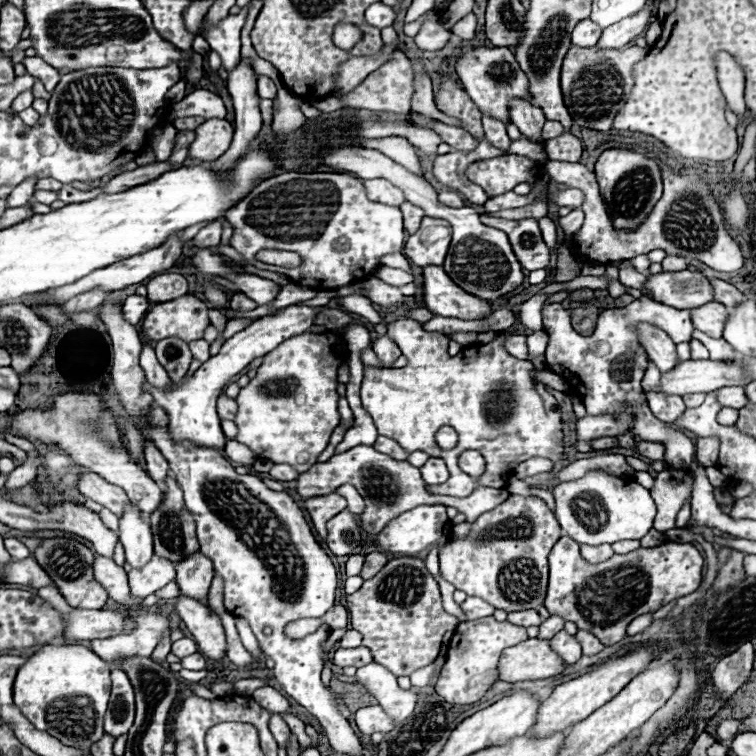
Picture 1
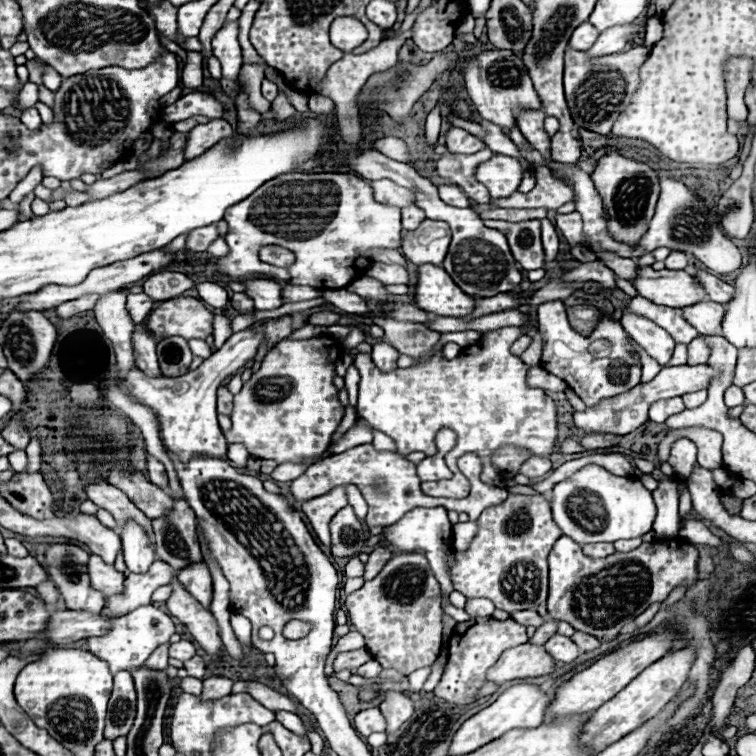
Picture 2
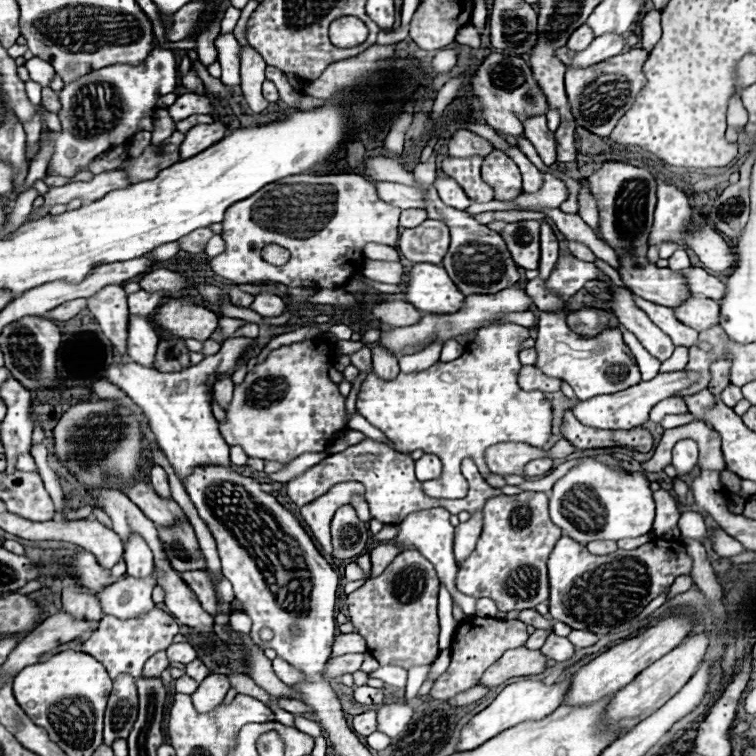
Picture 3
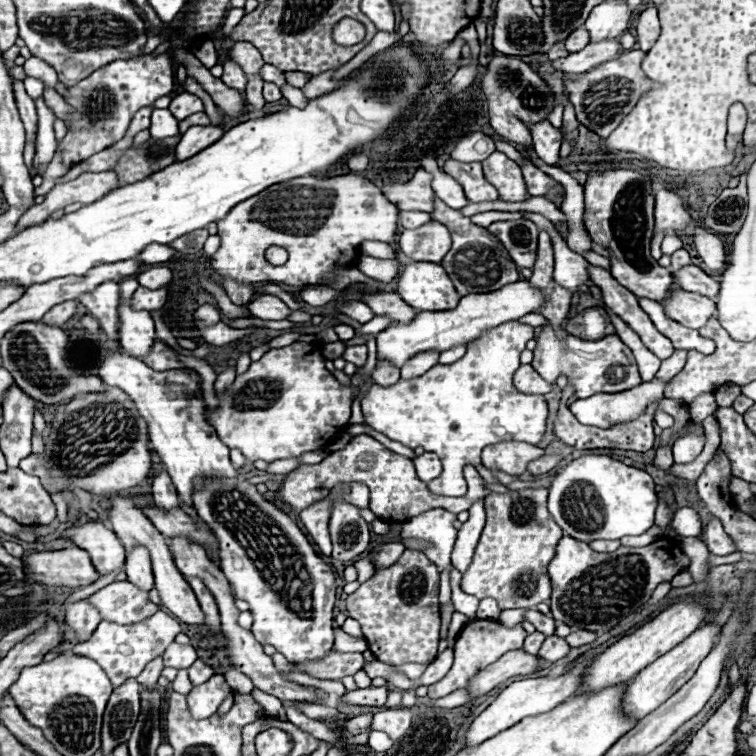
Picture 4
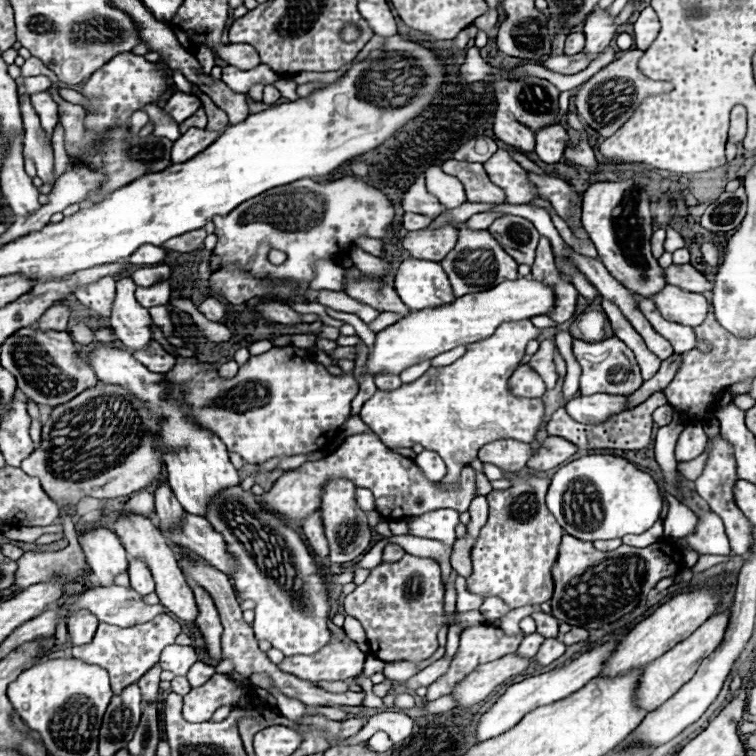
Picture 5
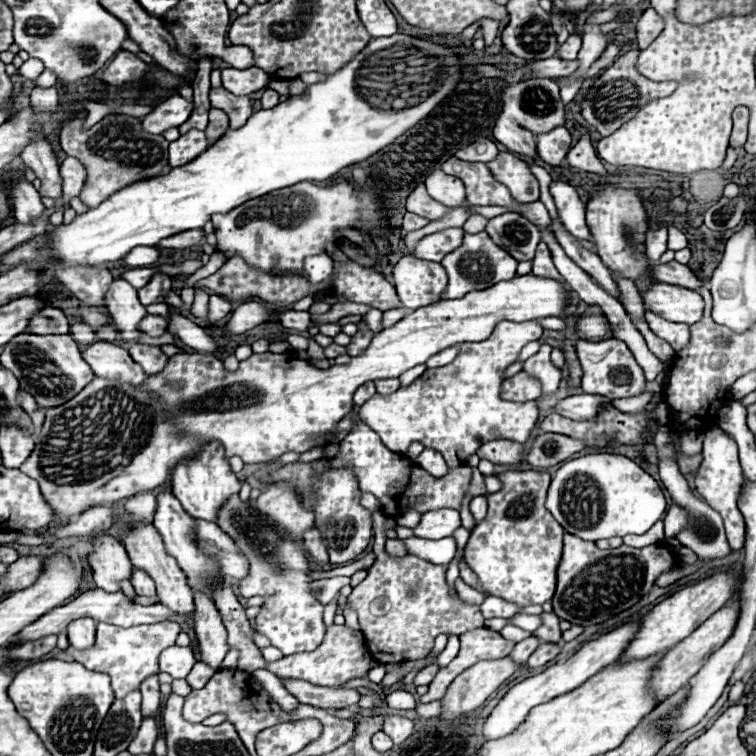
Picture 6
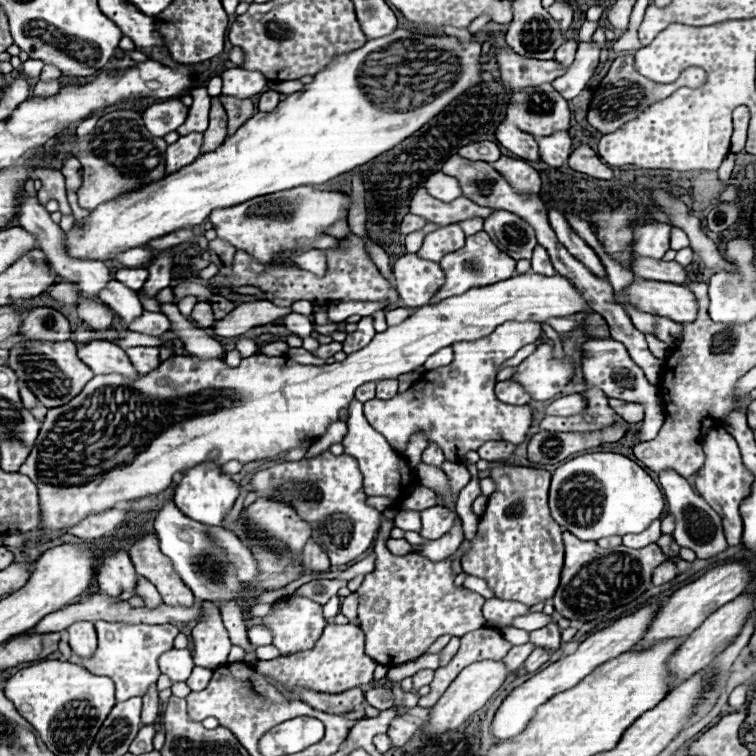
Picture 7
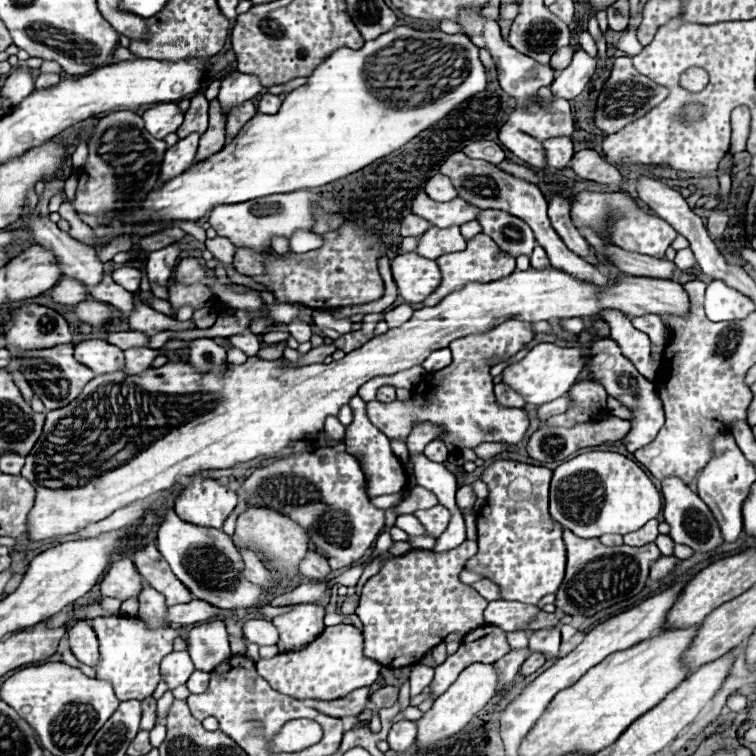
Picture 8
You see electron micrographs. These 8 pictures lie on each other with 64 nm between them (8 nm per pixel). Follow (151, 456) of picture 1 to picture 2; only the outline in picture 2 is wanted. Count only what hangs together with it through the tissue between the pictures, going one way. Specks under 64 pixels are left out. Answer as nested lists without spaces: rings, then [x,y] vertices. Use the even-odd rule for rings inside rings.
[[[148,456],[148,478],[162,490],[168,490],[168,476],[166,476],[164,464],[160,460],[156,460],[154,456]]]

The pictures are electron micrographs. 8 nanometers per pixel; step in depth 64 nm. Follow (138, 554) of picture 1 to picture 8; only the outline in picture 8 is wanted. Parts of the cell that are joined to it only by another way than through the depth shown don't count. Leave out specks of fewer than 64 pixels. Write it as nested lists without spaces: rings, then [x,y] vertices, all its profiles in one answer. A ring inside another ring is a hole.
[[[144,584],[138,600],[140,600],[140,614],[142,614],[144,622],[146,622],[150,628],[168,626],[168,622],[164,622],[166,604],[164,604],[162,594],[158,594],[158,590],[154,590],[152,586]]]

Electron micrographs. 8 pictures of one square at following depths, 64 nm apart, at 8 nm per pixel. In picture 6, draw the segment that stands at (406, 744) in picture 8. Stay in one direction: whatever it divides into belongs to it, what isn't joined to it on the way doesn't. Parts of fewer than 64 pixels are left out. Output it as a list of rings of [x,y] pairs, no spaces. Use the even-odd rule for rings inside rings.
[[[390,714],[384,718],[382,730],[394,740],[394,744],[402,744],[414,730],[414,722],[406,716],[398,716],[398,714]]]

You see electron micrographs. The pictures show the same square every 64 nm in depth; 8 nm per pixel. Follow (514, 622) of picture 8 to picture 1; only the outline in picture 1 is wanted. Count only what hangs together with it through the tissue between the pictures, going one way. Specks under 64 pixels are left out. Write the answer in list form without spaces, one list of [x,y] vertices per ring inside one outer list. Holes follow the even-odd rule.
[[[468,596],[462,604],[460,604],[466,620],[478,620],[478,618],[486,618],[494,614],[494,606],[490,606],[488,602],[484,602],[482,598],[476,596]]]

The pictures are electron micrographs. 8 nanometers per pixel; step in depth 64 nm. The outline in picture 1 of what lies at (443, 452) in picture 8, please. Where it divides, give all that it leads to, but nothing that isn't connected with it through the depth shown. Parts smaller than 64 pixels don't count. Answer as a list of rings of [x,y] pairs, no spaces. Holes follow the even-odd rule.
[[[430,458],[422,468],[422,478],[426,484],[430,486],[436,486],[436,484],[442,484],[448,480],[448,470],[446,470],[446,464],[442,462],[442,458]]]

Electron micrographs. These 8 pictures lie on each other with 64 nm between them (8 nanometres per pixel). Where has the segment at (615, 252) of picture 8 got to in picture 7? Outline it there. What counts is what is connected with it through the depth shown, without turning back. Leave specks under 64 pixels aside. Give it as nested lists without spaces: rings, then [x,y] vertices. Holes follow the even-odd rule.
[[[636,256],[632,264],[632,272],[638,278],[646,280],[656,280],[656,282],[672,282],[672,284],[690,284],[686,270],[678,262],[664,262],[664,260],[652,260],[652,258],[642,258]]]

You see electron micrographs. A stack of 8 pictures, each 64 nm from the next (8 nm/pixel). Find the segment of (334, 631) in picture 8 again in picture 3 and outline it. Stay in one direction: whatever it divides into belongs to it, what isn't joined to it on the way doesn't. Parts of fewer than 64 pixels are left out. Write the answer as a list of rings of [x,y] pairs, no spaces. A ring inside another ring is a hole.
[[[358,652],[358,654],[344,654],[344,656],[336,656],[336,658],[330,658],[326,668],[324,668],[324,678],[330,680],[330,678],[340,678],[342,674],[346,672],[356,672],[360,670],[364,662],[364,654]]]

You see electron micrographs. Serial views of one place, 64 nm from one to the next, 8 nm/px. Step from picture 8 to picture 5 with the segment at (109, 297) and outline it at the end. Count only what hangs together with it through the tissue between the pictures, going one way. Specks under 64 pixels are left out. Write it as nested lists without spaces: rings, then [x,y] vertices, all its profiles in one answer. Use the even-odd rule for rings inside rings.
[[[122,278],[116,282],[116,298],[114,298],[114,306],[112,306],[112,330],[116,334],[116,338],[126,346],[130,348],[130,352],[136,352],[136,350],[142,350],[146,348],[146,344],[150,344],[152,340],[152,330],[150,330],[150,314],[146,308],[138,306],[136,298],[134,298],[134,292],[136,292],[136,284],[132,278]]]

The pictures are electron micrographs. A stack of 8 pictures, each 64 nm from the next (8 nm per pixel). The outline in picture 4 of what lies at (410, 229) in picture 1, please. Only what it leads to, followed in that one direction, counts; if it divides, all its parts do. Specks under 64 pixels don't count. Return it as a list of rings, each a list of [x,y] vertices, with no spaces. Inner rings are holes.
[[[408,210],[408,212],[400,212],[400,222],[404,228],[418,228],[426,222],[430,222],[430,214],[426,212],[418,212],[418,210]]]

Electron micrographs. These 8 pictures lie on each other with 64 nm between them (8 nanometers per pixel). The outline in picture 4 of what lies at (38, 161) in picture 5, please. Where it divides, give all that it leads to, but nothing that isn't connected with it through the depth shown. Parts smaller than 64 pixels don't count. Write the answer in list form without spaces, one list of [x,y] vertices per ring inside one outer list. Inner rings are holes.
[[[12,78],[12,90],[14,90],[14,100],[16,100],[16,106],[18,106],[20,118],[22,118],[24,126],[26,126],[26,136],[32,138],[36,134],[36,122],[38,122],[34,100],[26,94],[22,80]]]

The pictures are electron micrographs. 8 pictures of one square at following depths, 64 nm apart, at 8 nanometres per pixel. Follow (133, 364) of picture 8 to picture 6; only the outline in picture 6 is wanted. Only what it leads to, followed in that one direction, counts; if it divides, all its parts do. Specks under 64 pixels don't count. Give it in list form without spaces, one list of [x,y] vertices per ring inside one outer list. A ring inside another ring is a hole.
[[[132,344],[128,348],[130,356],[134,358],[134,362],[138,362],[146,374],[158,374],[164,370],[164,366],[168,364],[170,356],[166,356],[160,346],[150,346],[150,344]]]

